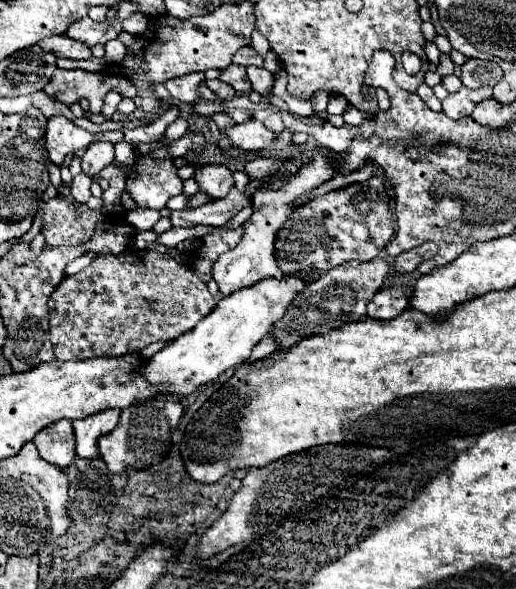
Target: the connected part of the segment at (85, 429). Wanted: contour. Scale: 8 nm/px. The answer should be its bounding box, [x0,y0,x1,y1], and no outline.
[73,409,121,459]

